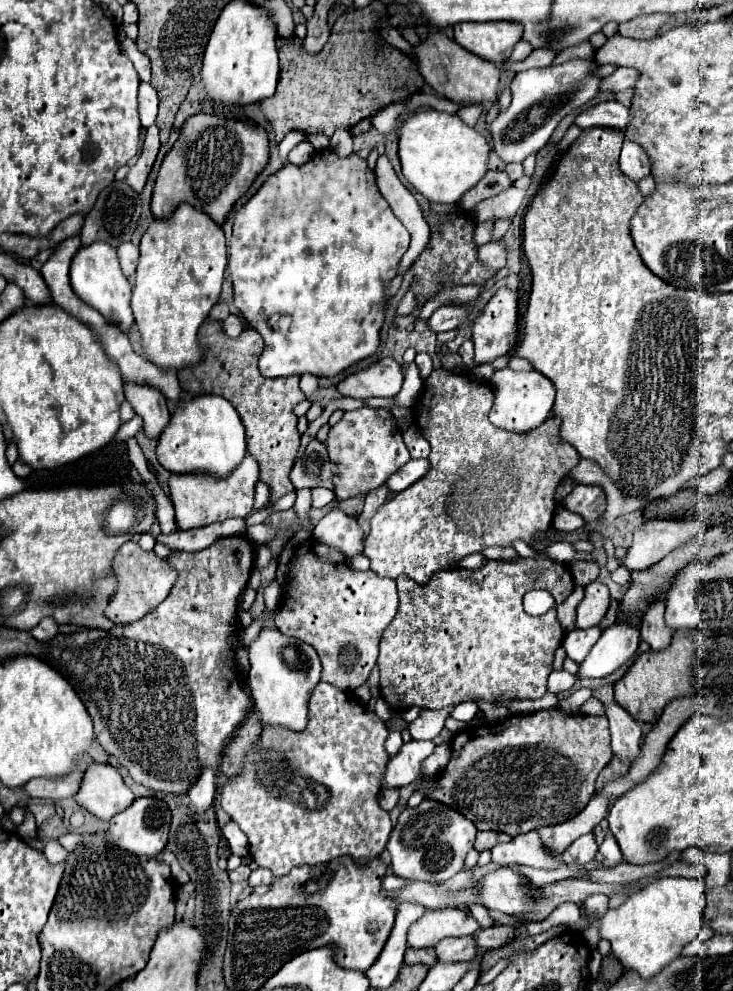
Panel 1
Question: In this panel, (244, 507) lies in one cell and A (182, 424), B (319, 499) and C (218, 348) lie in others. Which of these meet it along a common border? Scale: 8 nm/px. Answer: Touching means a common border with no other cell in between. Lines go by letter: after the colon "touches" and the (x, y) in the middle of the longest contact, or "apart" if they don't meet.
A: touches (212, 473)
B: apart
C: touches (256, 462)

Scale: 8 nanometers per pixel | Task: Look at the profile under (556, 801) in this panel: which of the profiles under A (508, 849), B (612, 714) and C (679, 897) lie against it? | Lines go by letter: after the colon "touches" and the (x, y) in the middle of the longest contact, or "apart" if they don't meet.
A: touches (524, 833)
B: touches (610, 733)
C: apart

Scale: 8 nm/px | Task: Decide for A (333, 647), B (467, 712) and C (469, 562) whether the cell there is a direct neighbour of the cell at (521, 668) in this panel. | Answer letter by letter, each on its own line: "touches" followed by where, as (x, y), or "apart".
A: touches (390, 621)
B: touches (463, 701)
C: touches (472, 569)

